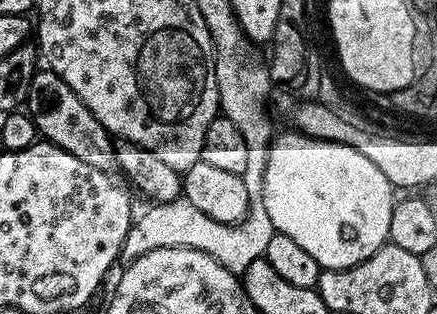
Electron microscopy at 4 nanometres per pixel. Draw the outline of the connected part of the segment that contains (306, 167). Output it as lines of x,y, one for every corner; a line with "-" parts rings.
296,130
276,137
269,146
267,166
263,174
263,206
267,206
274,229
280,235
292,238
319,262
322,269
350,268
375,254
389,238
391,210
395,203
395,189
359,150
351,150
346,144
326,140
312,140

